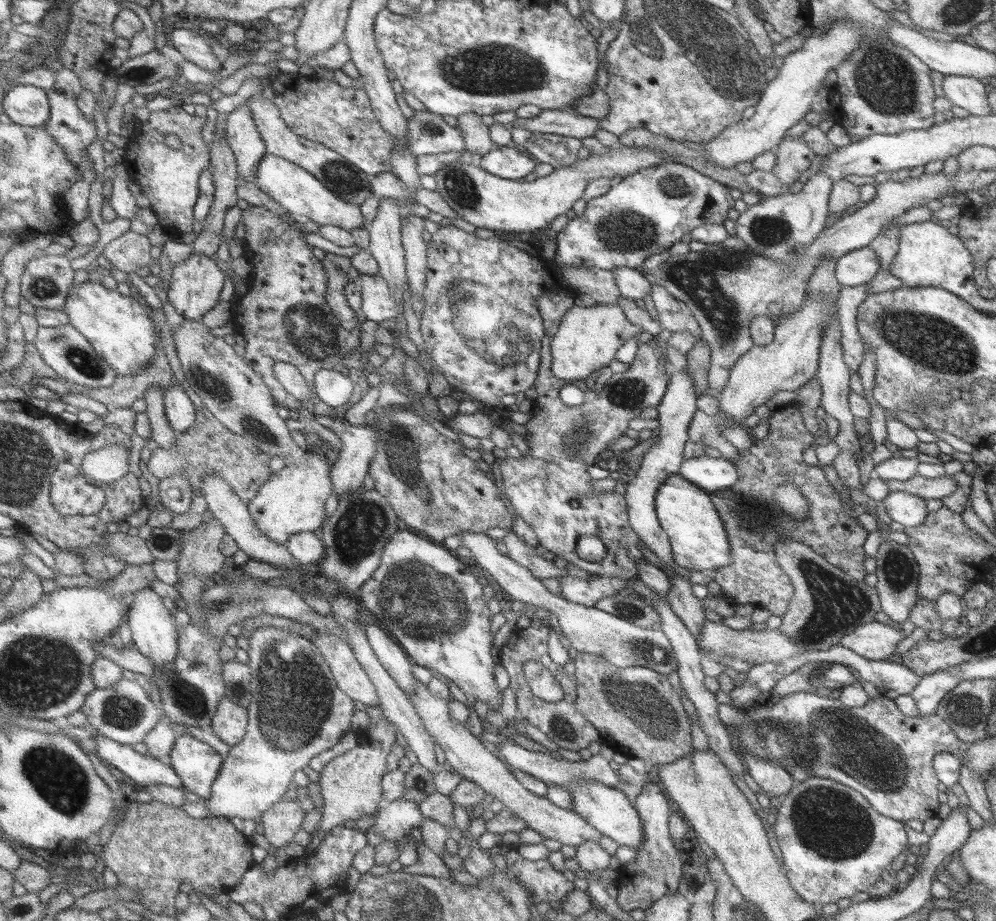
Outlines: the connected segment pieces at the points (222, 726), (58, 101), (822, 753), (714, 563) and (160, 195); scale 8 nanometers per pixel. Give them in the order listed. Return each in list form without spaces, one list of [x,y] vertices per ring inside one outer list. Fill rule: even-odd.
[[[226,698],[220,704],[219,712],[216,714],[212,726],[214,733],[233,747],[243,742],[248,734],[250,723],[249,710],[234,700]]]
[[[54,89],[48,92],[51,108],[48,129],[51,130],[52,136],[56,136],[56,141],[68,150],[72,161],[79,166],[84,162],[84,155],[88,153],[88,148],[98,140],[97,122],[90,122],[82,114],[76,98],[60,94]]]
[[[798,692],[788,695],[776,702],[776,704],[768,707],[762,705],[755,710],[736,710],[730,705],[718,704],[718,717],[725,726],[734,735],[737,745],[741,745],[747,752],[751,752],[752,756],[763,757],[763,760],[775,761],[775,764],[779,764],[782,768],[786,768],[787,771],[796,780],[806,780],[810,776],[832,779],[856,792],[859,792],[869,803],[870,806],[881,814],[888,818],[899,820],[900,822],[908,822],[908,820],[921,820],[924,822],[928,818],[936,818],[938,816],[938,808],[943,801],[943,795],[938,790],[938,784],[940,781],[936,778],[936,773],[933,767],[933,758],[941,752],[947,752],[954,756],[959,756],[961,746],[966,747],[967,744],[962,743],[957,738],[956,733],[950,728],[948,722],[940,718],[936,714],[924,716],[924,717],[908,717],[905,716],[896,706],[894,700],[889,700],[885,697],[875,697],[874,699],[868,700],[868,703],[862,707],[846,707],[840,703],[840,700],[832,700],[828,698],[822,698],[816,694],[808,692]]]
[[[678,473],[671,474],[658,489],[655,511],[671,542],[674,562],[678,567],[708,574],[730,564],[731,548],[725,526],[707,491],[688,482]]]
[[[172,107],[166,111],[151,112],[147,122],[136,121],[135,132],[125,149],[124,167],[138,184],[139,190],[151,201],[151,208],[164,227],[176,228],[182,233],[195,233],[195,210],[201,192],[201,176],[212,167],[212,147],[204,140],[204,129],[209,118],[188,114],[184,108]],[[178,135],[182,148],[168,146],[168,136]]]

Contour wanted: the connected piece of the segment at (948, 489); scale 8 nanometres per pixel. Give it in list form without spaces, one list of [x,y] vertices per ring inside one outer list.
[[[918,474],[906,480],[883,480],[890,487],[891,492],[902,491],[912,493],[926,500],[938,500],[950,496],[957,489],[956,480],[947,474],[930,479]]]

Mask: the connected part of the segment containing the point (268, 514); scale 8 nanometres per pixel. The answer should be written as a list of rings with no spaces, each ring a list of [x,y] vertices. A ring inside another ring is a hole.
[[[320,449],[310,450],[309,460],[302,464],[287,465],[273,473],[271,479],[258,495],[249,502],[252,516],[257,525],[278,544],[287,545],[296,534],[313,533],[324,526],[328,519],[327,502],[335,494],[332,478],[332,466],[335,454]]]

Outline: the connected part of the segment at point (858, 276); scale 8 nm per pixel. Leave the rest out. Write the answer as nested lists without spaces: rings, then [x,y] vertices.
[[[869,247],[842,255],[835,266],[835,277],[841,287],[856,287],[869,284],[881,269],[879,258]]]

